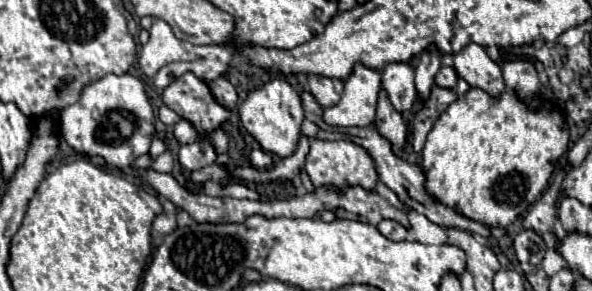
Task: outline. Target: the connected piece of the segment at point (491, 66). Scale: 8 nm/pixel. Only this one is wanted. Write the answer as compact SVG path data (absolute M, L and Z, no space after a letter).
M469 44L455 58L455 70L469 86L485 90L489 96L499 96L505 90L501 68L487 56L479 44Z

